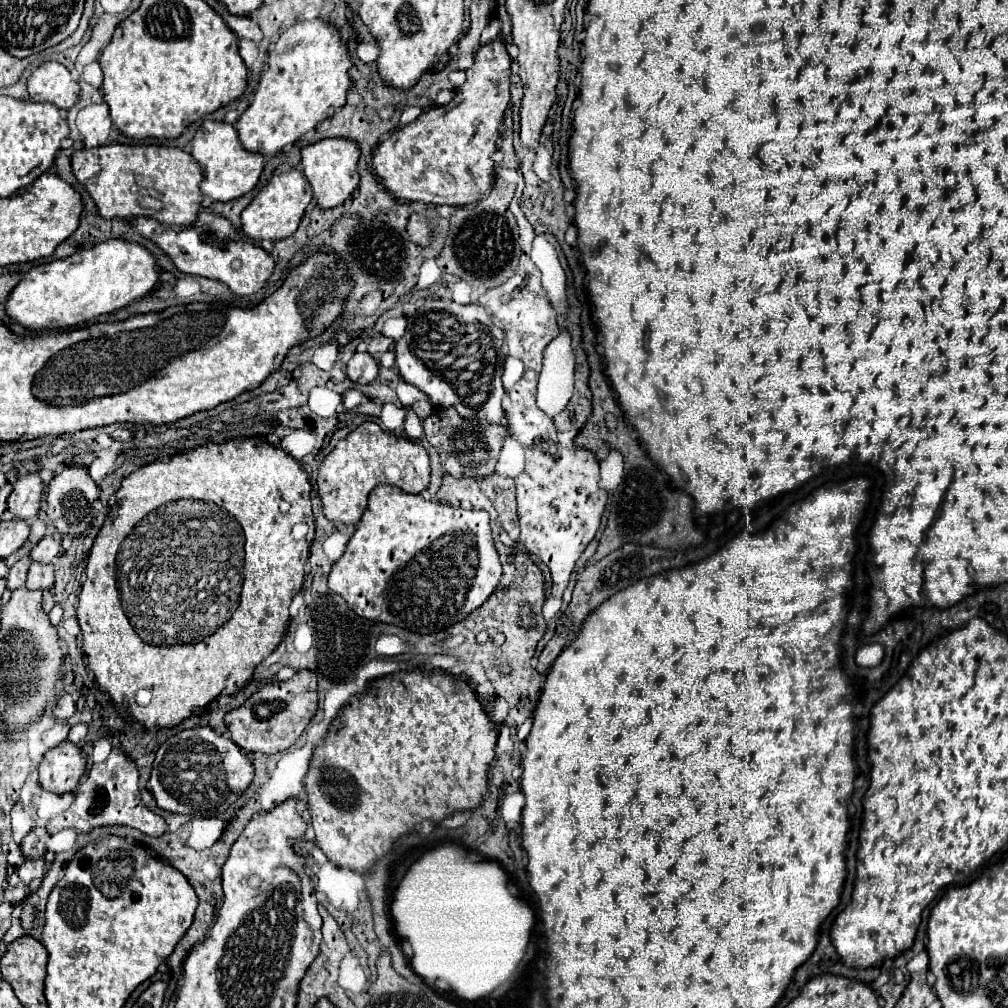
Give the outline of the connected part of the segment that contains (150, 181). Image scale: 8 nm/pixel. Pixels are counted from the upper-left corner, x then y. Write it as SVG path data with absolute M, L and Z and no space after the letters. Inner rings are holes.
M106 144L96 148L82 148L72 154L72 172L76 180L92 196L100 216L104 218L134 218L148 216L158 220L162 226L192 224L200 212L202 194L198 184L202 180L200 166L190 158L188 152L174 146L156 144ZM140 196L152 196L162 202L160 210L142 208L138 204Z

